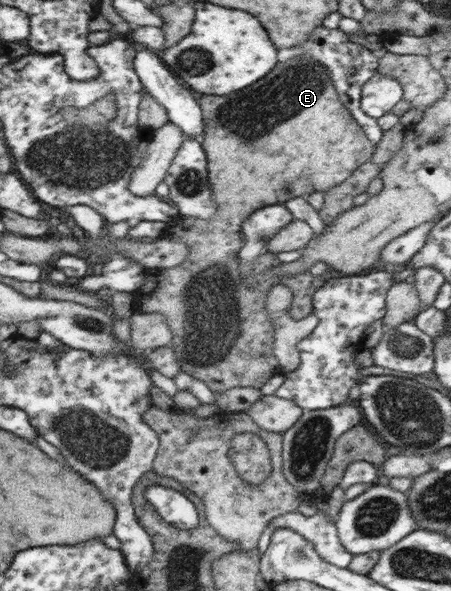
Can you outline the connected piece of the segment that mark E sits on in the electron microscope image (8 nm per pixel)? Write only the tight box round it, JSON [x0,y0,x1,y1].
[133,57,376,393]

